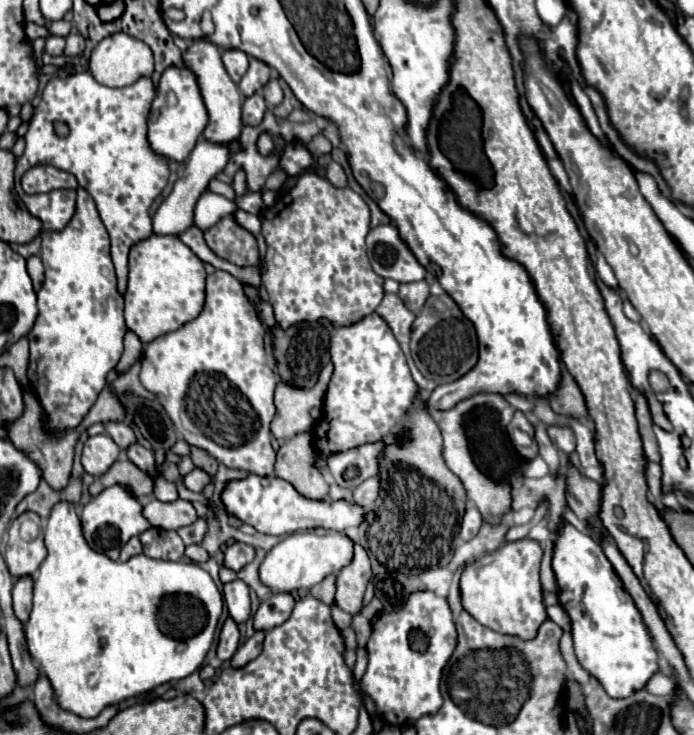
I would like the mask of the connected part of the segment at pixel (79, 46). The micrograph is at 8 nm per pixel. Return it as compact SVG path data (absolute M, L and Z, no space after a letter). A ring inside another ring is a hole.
M68 34L66 36L66 48L64 48L64 54L66 56L76 56L76 54L80 54L82 50L84 50L84 36L80 36L80 34Z

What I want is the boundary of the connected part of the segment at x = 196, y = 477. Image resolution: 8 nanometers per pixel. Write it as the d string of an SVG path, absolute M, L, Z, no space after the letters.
M192 470L188 476L184 476L182 478L182 484L188 488L188 490L192 490L192 492L202 492L202 488L204 488L204 484L208 484L210 482L210 476L206 474L206 472L202 472L202 470Z

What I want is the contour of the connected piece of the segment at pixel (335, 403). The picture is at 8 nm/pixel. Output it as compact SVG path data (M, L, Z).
M370 314L354 326L334 328L330 356L334 362L334 374L324 398L324 422L328 432L326 438L320 436L316 440L316 454L320 458L318 466L324 466L322 460L336 452L366 442L378 442L382 436L390 434L402 424L404 414L418 392L394 334L378 314Z

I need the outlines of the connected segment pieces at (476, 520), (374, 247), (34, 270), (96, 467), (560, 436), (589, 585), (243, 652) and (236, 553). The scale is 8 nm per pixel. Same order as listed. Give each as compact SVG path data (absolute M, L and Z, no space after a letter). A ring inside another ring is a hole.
M468 506L468 508L466 508L466 514L464 514L464 518L462 518L460 538L462 538L462 540L472 540L472 538L478 534L480 526L482 526L482 516L480 516L480 512L478 512L474 506Z
M396 224L376 226L366 236L368 258L372 270L382 278L396 282L418 282L424 280L426 268L416 260L408 244L404 244Z
M30 256L28 258L28 274L32 278L34 290L40 290L42 282L44 282L44 266L42 266L42 262L40 262L38 256Z
M108 434L90 436L82 450L82 466L92 476L102 476L118 458L120 448L116 448L116 442Z
M550 426L550 428L548 428L548 436L550 436L552 444L554 444L562 454L570 456L570 454L574 452L574 434L572 434L572 430Z
M564 524L554 546L552 568L558 580L560 606L572 620L574 650L582 668L600 680L610 698L628 698L646 688L648 680L660 670L658 652L640 610L616 572L612 572L612 564L608 564L600 544Z
M256 630L256 632L252 634L252 638L248 638L248 640L238 648L238 652L234 654L232 666L240 668L240 666L244 666L246 662L254 660L254 658L262 652L262 642L264 642L264 632L262 632L262 630Z
M234 542L224 552L224 566L230 568L230 570L234 570L234 572L238 572L240 568L244 568L252 560L254 560L254 548L248 546L248 544Z

